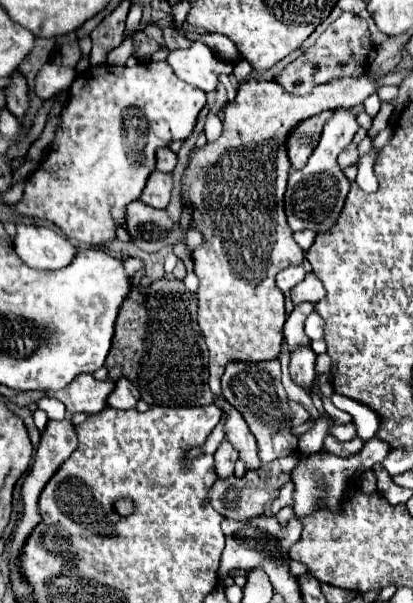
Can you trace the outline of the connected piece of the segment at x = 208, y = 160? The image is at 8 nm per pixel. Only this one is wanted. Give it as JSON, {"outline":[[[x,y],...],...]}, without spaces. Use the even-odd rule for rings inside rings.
{"outline":[[[362,75],[358,79],[346,77],[346,79],[330,81],[326,85],[318,85],[318,89],[314,89],[314,93],[306,97],[298,97],[284,91],[284,87],[278,85],[276,81],[248,79],[238,87],[236,99],[232,103],[226,103],[222,109],[224,113],[222,135],[216,141],[206,143],[204,147],[192,149],[182,177],[182,205],[192,211],[192,229],[198,229],[204,237],[202,245],[194,249],[192,259],[194,259],[194,273],[200,282],[196,291],[198,325],[206,337],[206,345],[210,353],[208,383],[216,397],[222,397],[220,377],[228,361],[276,359],[284,339],[282,335],[282,327],[286,321],[284,295],[276,285],[276,273],[280,273],[290,265],[300,265],[304,261],[304,251],[296,245],[292,233],[286,229],[286,215],[282,211],[286,179],[290,171],[286,143],[292,129],[300,121],[314,117],[326,109],[332,111],[342,107],[352,109],[372,93],[376,93],[376,85],[368,75]]]}

